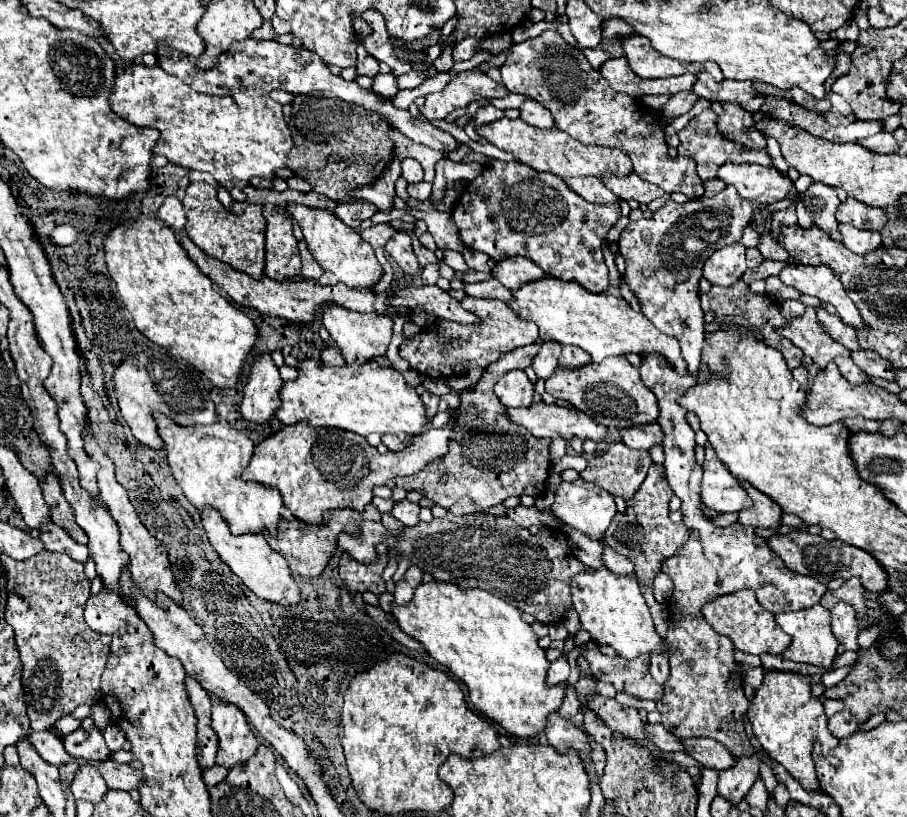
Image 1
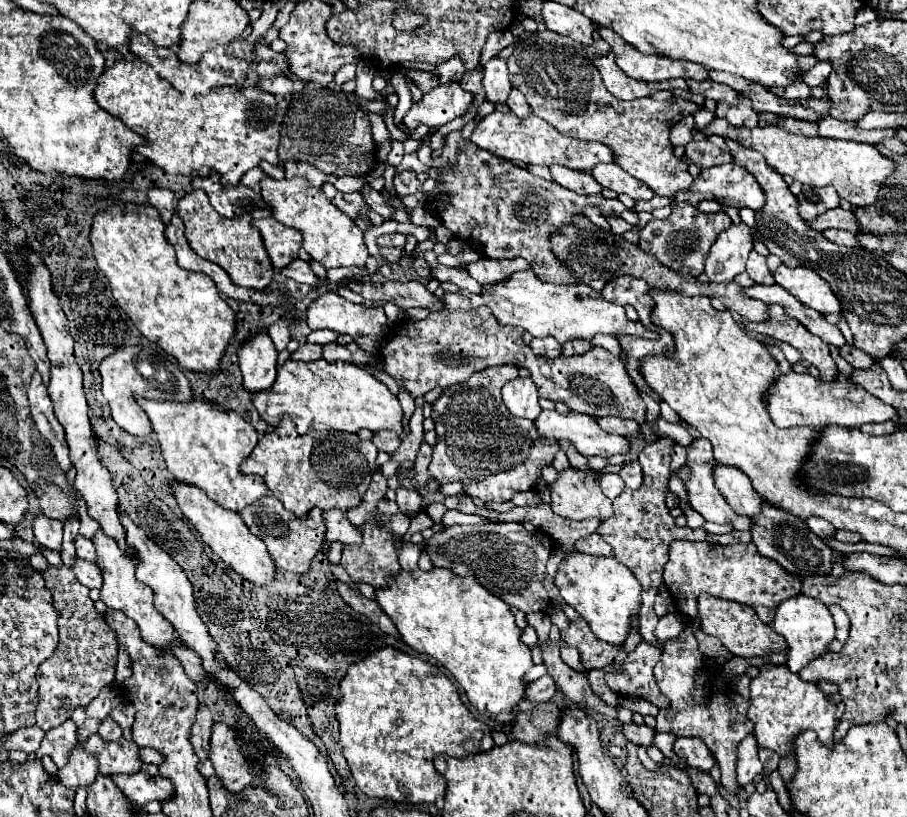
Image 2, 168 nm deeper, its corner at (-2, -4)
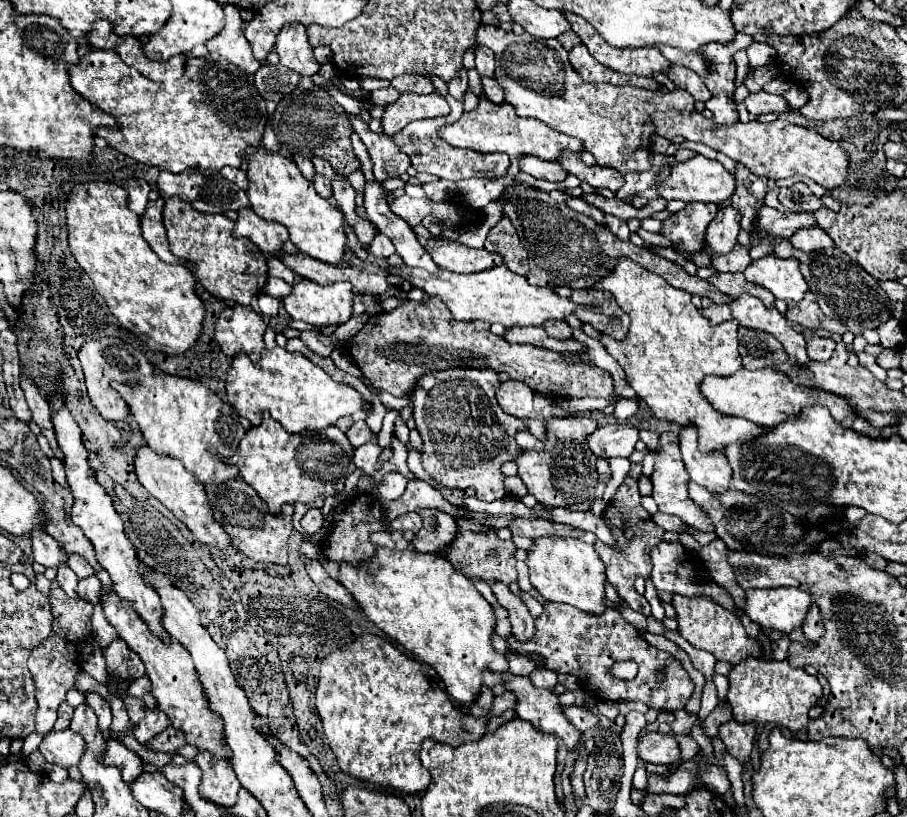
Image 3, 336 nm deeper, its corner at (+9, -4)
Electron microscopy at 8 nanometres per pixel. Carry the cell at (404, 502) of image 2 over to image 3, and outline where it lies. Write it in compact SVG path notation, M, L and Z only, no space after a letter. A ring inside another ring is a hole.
M387 473L381 483L377 485L377 491L383 499L399 499L407 487L407 477L399 473Z

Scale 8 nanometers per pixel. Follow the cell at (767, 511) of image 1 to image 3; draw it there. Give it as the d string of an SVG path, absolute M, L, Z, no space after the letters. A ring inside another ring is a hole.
M685 427L679 433L679 441L685 467L695 483L701 483L701 487L711 493L725 493L731 489L733 469L729 467L725 455L701 455L697 449L697 433L693 431L693 427Z

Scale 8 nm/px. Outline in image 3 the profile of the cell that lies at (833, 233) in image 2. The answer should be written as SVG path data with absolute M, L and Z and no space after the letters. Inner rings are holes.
M807 227L797 231L791 239L793 247L809 253L809 251L817 251L817 249L827 249L833 247L833 239L829 235L825 235L825 231L821 227Z

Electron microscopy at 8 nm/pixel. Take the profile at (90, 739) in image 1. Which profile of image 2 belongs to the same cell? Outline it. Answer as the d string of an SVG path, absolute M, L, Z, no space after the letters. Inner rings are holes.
M92 735L84 749L98 757L100 773L104 775L130 775L142 769L142 759L134 741L120 737L114 741L104 741L100 735Z

